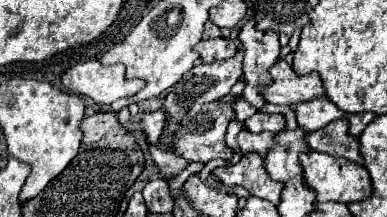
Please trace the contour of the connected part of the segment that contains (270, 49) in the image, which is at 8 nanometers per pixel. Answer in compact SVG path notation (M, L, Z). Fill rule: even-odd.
M250 18L240 34L238 34L242 46L244 46L244 82L246 88L242 96L256 108L262 108L266 102L260 94L262 86L272 84L272 78L268 74L268 68L276 64L280 54L280 42L276 32L260 32L256 30L256 20Z

